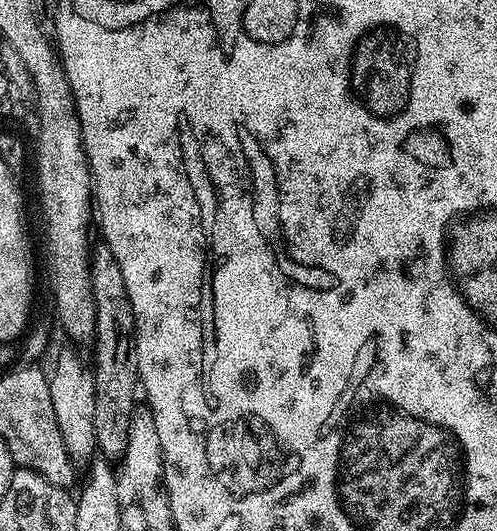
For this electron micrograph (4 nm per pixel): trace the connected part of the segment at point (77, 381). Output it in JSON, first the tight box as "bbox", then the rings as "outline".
{"bbox":[48,349,96,464],"outline":[[[73,349],[63,350],[55,361],[55,369],[48,376],[50,402],[53,403],[54,419],[61,431],[62,442],[65,443],[67,456],[72,464],[88,464],[96,454],[96,432],[94,430],[94,400],[96,385],[94,372]]]}

